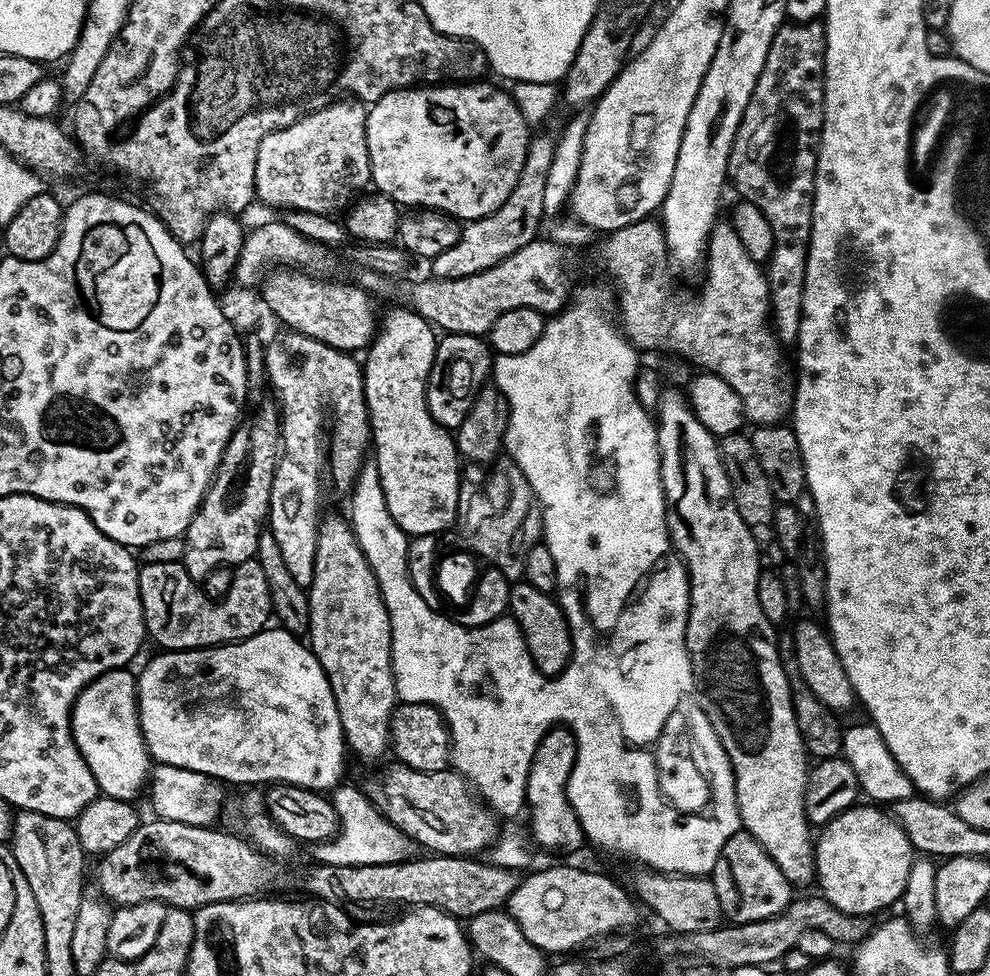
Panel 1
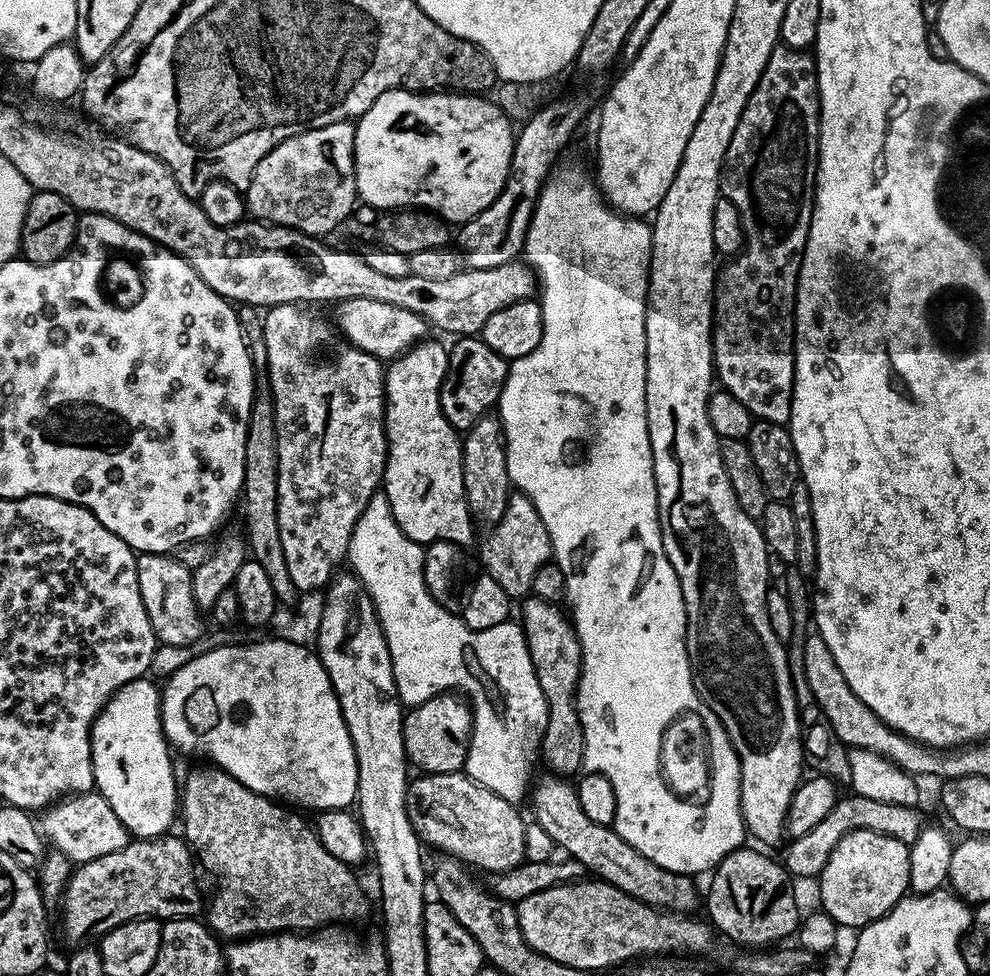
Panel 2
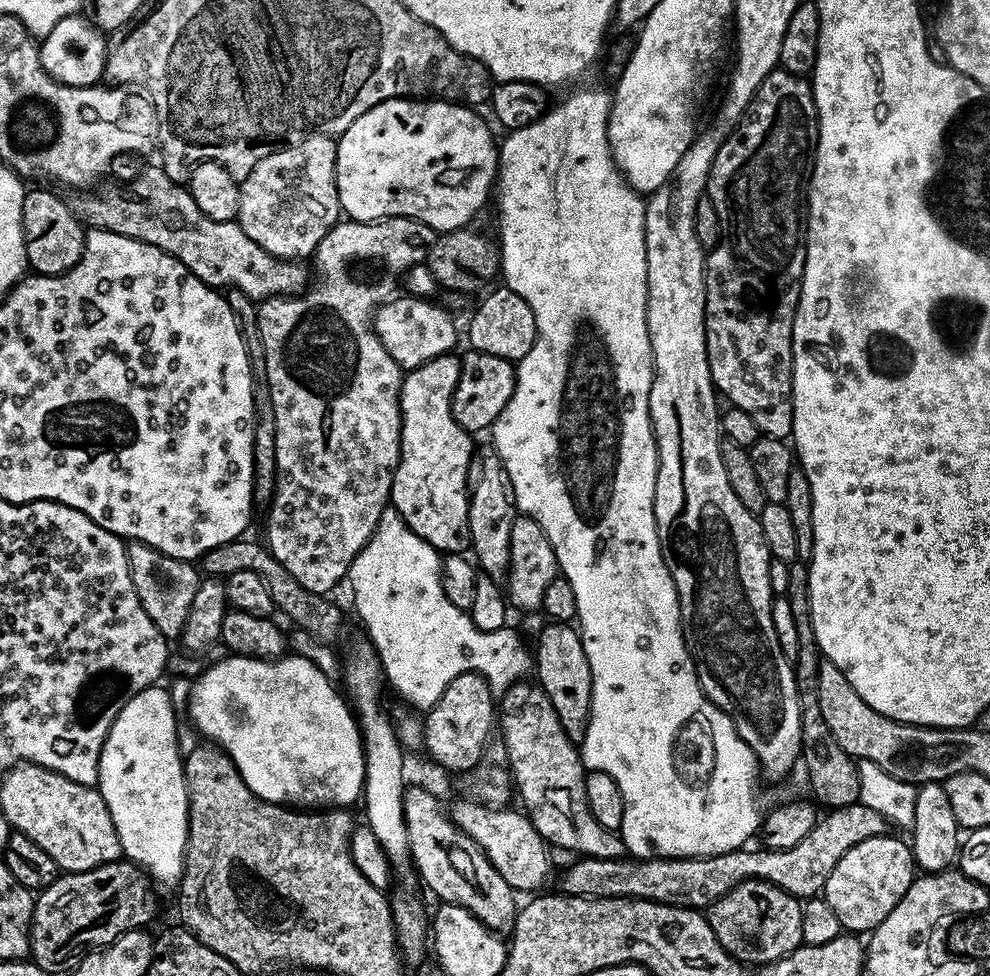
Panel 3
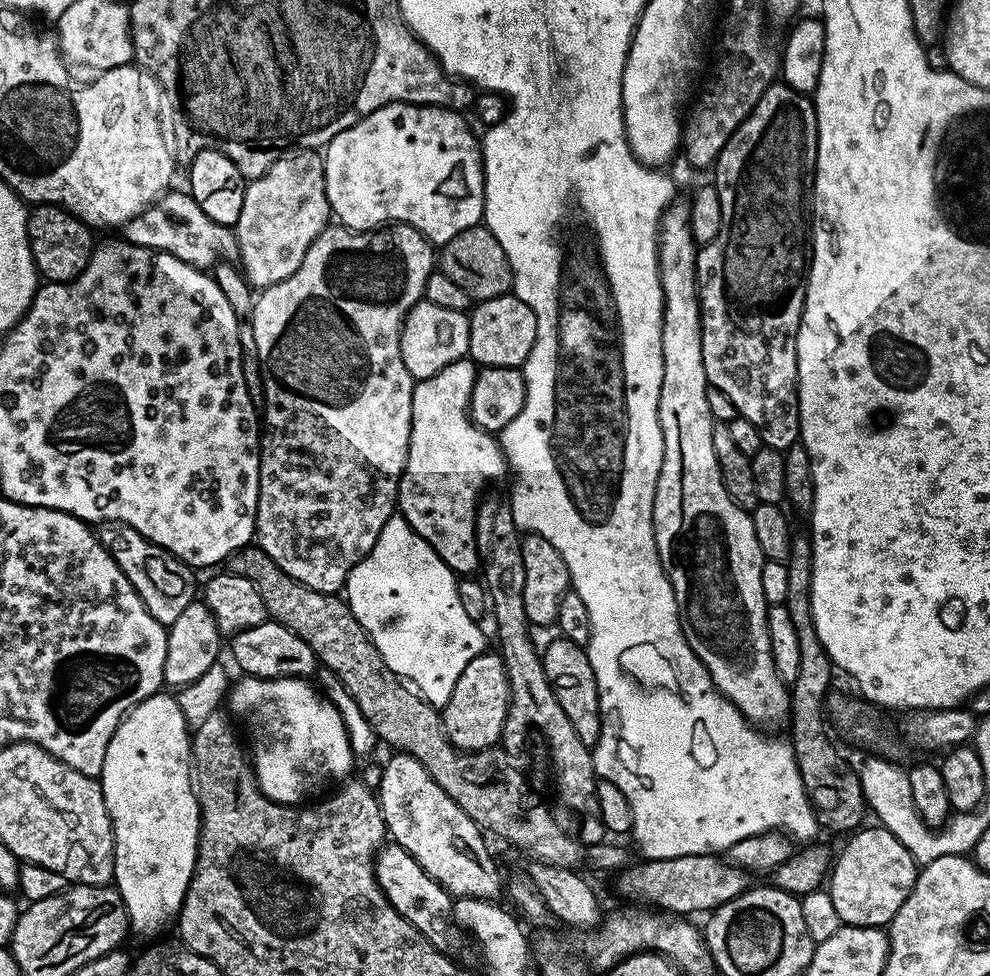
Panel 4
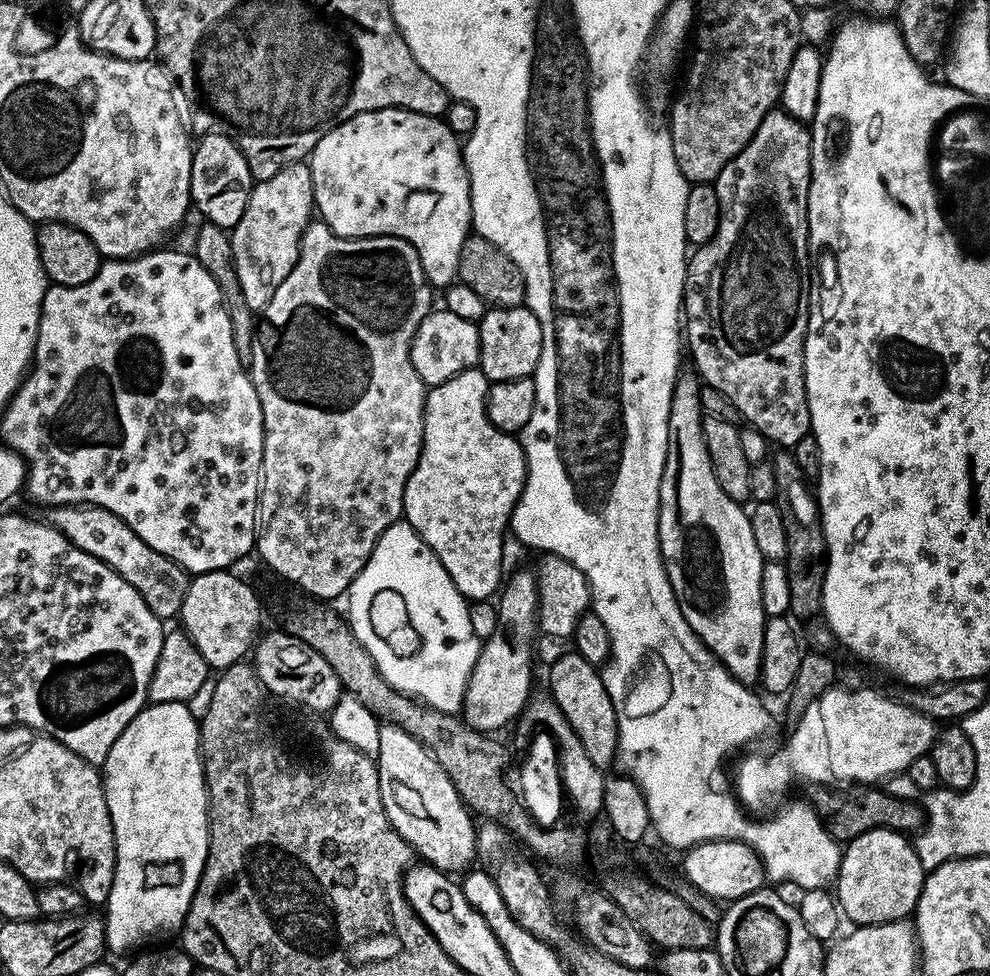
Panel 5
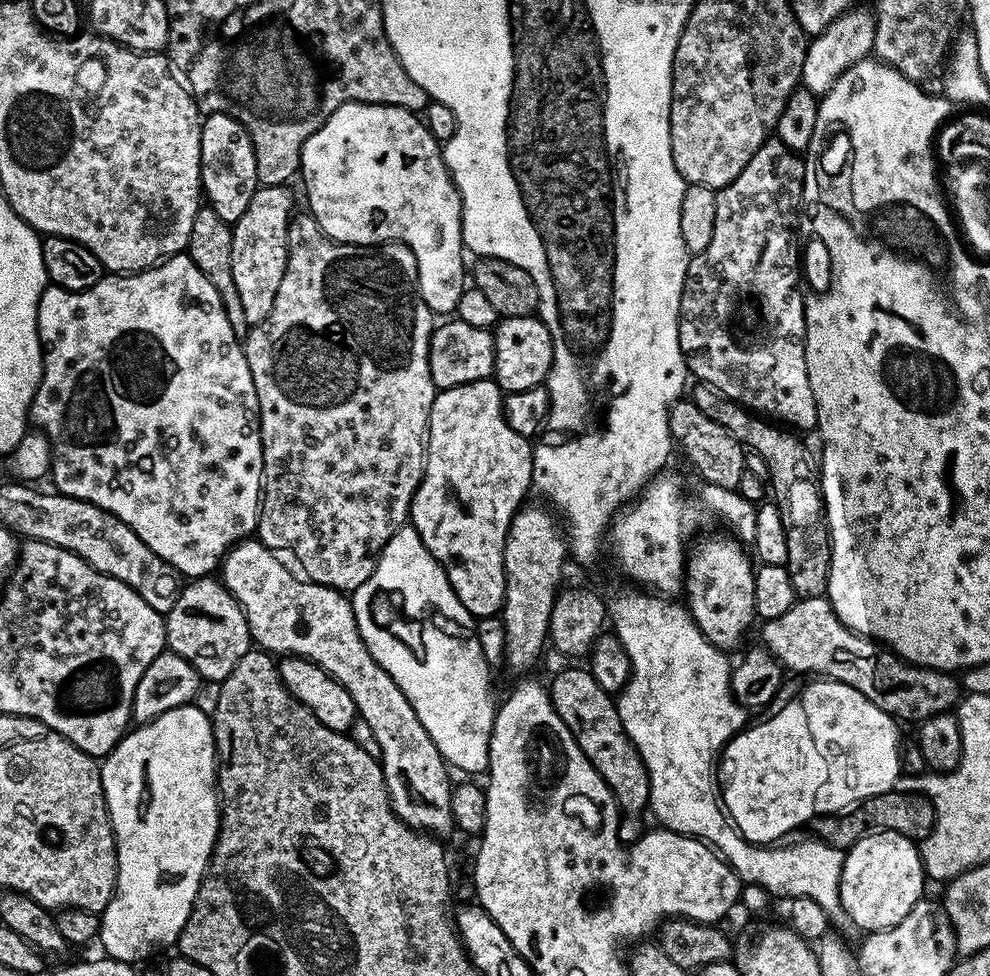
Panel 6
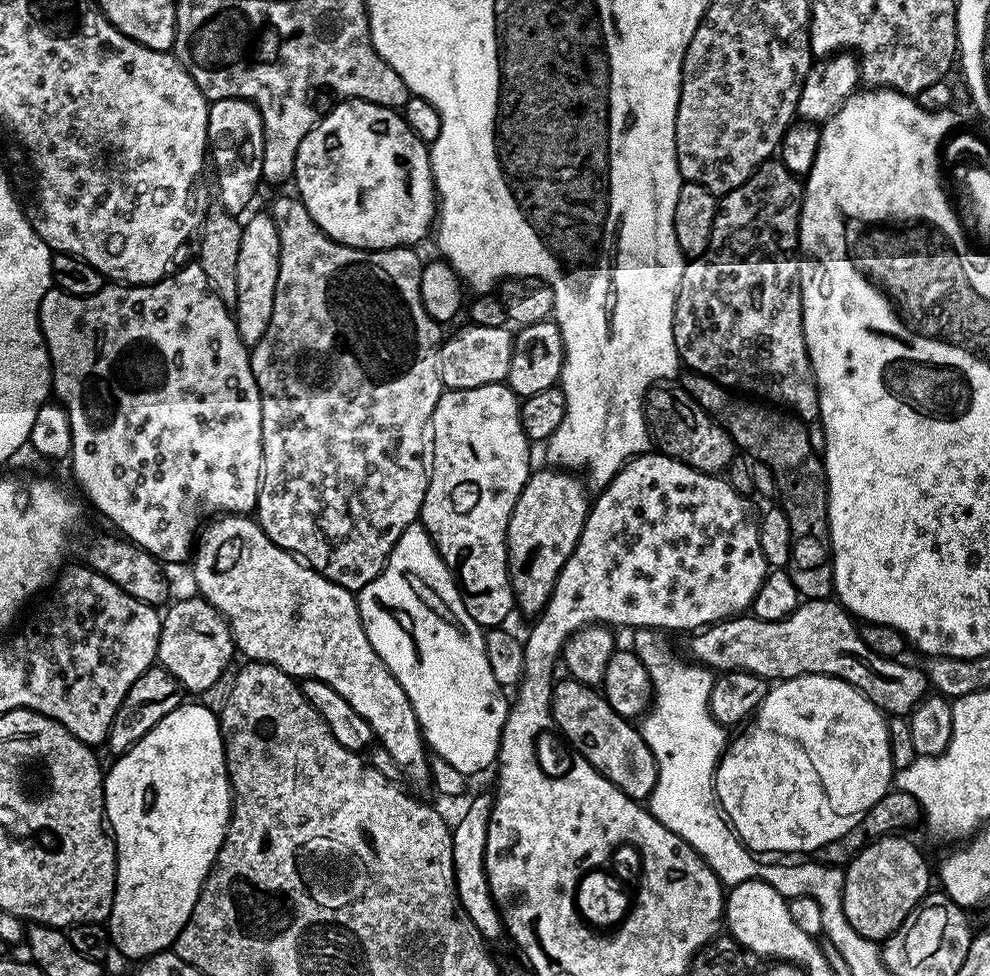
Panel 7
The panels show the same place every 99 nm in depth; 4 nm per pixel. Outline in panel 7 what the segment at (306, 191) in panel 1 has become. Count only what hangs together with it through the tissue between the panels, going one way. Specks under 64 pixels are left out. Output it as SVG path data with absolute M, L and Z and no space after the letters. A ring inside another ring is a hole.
M267 211L257 216L249 215L242 224L242 246L238 250L238 298L234 309L234 319L238 334L245 345L255 346L266 334L270 318L274 314L274 290L278 286L278 230Z

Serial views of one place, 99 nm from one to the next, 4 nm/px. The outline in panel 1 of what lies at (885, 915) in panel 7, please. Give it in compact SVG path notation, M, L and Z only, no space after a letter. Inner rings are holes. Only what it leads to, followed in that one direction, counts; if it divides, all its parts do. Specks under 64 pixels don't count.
M872 802L857 803L823 825L819 832L814 840L816 880L819 891L838 910L872 916L903 897L914 849L906 830L883 807Z

